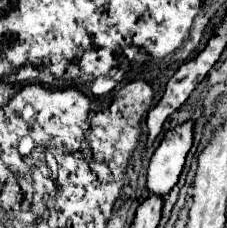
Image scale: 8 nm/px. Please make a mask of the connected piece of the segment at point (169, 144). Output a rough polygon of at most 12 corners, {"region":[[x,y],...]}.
{"region":[[192,121],[166,131],[146,187],[166,197],[192,147]]}

